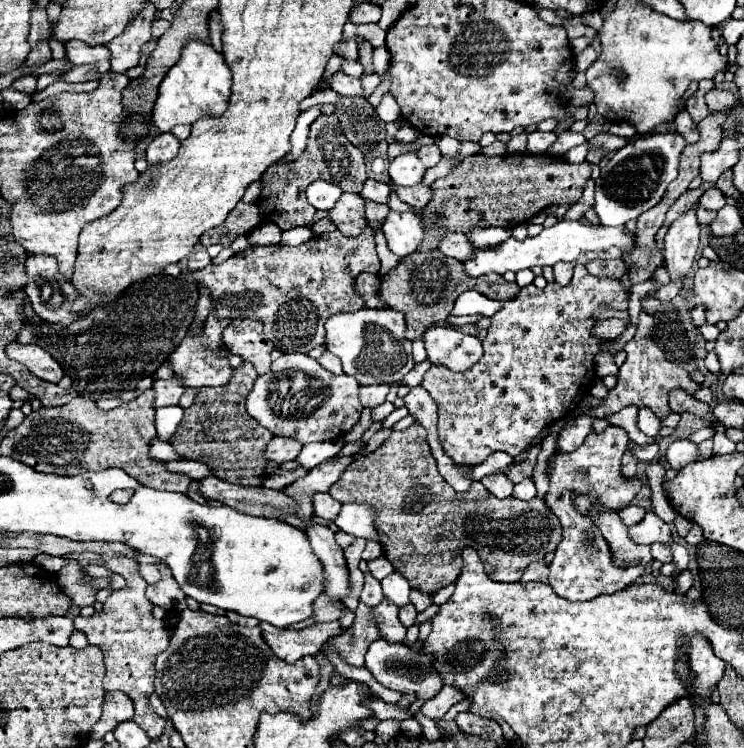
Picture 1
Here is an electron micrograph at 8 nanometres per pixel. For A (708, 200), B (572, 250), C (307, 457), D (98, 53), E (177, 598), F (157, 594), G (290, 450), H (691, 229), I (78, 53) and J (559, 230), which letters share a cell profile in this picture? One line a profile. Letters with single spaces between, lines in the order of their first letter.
A
B J
C
D I
E F
G
H

